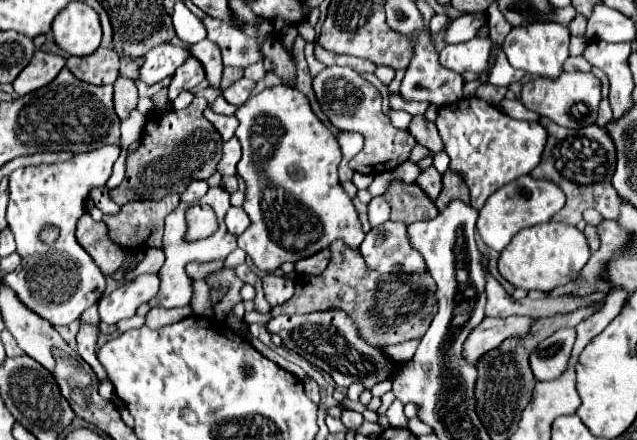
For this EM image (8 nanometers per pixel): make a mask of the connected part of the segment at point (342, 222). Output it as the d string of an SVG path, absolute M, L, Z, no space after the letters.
M276 85L264 89L238 107L236 117L240 121L236 137L240 139L244 151L242 161L238 163L238 177L246 181L246 201L242 207L252 221L250 229L238 237L238 247L246 251L254 265L262 271L274 271L286 261L296 263L298 259L326 249L336 239L342 239L350 249L358 249L364 241L364 231L358 213L350 197L344 193L336 173L342 153L334 133L312 113L308 99L298 89Z

